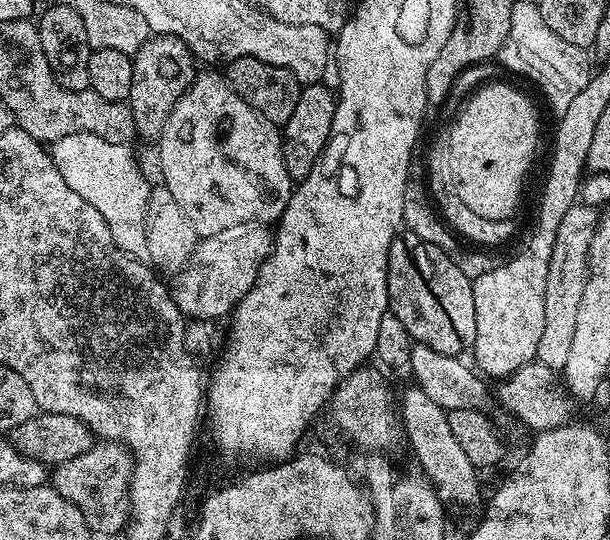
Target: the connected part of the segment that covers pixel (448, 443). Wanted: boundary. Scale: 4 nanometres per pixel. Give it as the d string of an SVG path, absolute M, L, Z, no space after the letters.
M409 386L404 395L404 400L398 403L398 418L402 424L406 443L412 446L416 459L420 462L419 470L425 479L431 483L436 491L436 496L446 505L457 503L460 507L468 507L480 495L480 479L478 468L472 464L470 457L458 445L454 433L450 430L448 412L443 411L422 389L418 386Z

